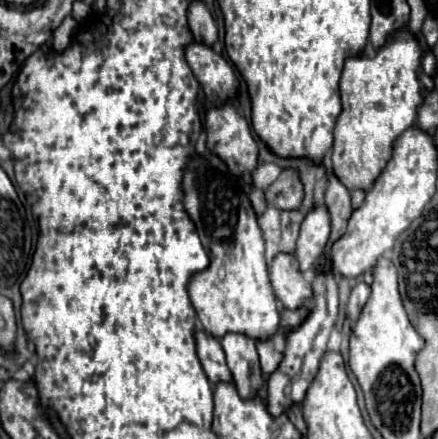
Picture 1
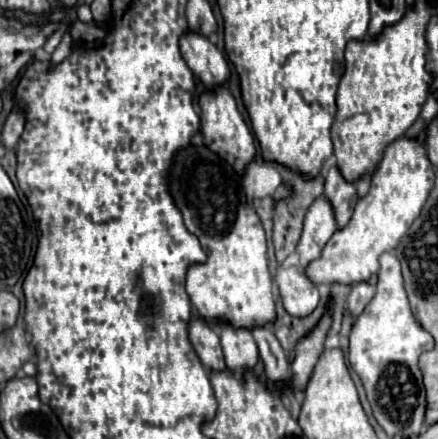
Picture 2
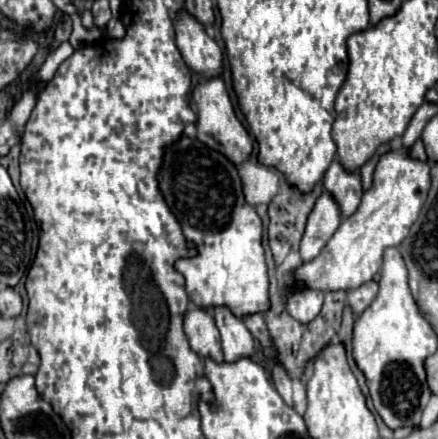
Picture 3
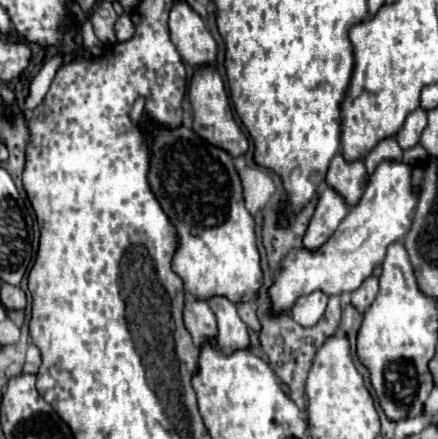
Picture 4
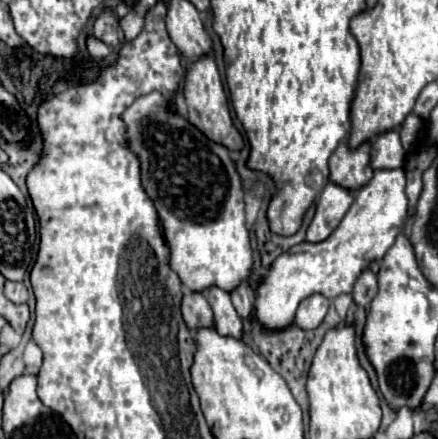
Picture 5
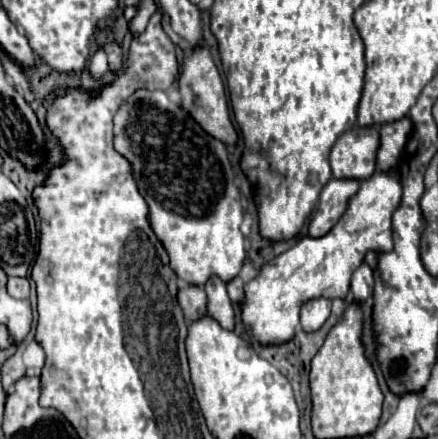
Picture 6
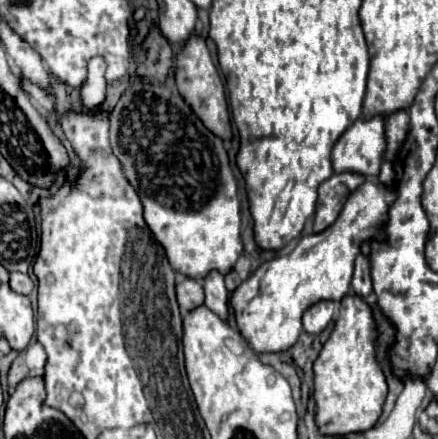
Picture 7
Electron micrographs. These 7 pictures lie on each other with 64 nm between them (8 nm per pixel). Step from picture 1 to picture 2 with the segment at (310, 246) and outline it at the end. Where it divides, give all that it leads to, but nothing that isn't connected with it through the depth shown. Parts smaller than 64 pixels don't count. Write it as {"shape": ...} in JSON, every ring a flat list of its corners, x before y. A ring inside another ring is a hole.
{"shape":[[324,196,316,198,312,208,308,210,308,216,304,220,302,238,296,248,302,266,308,266,312,260,316,260,320,256,322,248,326,246,330,236,336,232,336,228,338,228,338,224,334,218,332,204]]}

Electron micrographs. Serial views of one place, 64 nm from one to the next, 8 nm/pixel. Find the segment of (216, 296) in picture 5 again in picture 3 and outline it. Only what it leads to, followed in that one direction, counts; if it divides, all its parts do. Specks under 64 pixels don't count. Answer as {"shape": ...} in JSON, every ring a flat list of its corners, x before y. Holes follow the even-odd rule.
{"shape":[[214,306,212,314,216,318,216,326,222,336,222,352,224,360,232,362,242,356,252,356,254,340,246,324,226,306]]}

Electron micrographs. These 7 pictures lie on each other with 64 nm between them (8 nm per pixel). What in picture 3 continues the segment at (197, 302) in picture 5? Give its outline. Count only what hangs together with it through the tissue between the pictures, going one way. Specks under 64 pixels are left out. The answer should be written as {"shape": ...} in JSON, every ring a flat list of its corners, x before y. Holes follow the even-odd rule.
{"shape":[[198,306,188,308,188,312,184,314,184,332,194,352,198,352,202,358,210,356,216,362,222,362,220,332,216,328,214,316,206,308]]}

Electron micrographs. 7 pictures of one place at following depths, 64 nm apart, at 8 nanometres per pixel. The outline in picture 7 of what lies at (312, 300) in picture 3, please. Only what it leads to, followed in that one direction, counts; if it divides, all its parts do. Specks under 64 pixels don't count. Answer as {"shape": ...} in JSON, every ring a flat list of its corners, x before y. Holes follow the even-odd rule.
{"shape":[[324,300,304,312,302,326,308,334,316,334,316,332,322,332,332,322,332,318,334,318,334,302]]}

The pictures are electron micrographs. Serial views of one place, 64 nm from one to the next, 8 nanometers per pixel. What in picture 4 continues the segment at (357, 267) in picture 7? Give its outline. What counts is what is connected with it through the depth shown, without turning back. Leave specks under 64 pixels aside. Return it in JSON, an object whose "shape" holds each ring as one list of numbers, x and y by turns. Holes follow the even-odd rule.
{"shape":[[368,276,368,280,364,280,364,284,360,284,360,288,356,288,352,292,352,304,364,312,376,298,378,294,378,278,376,276]]}

